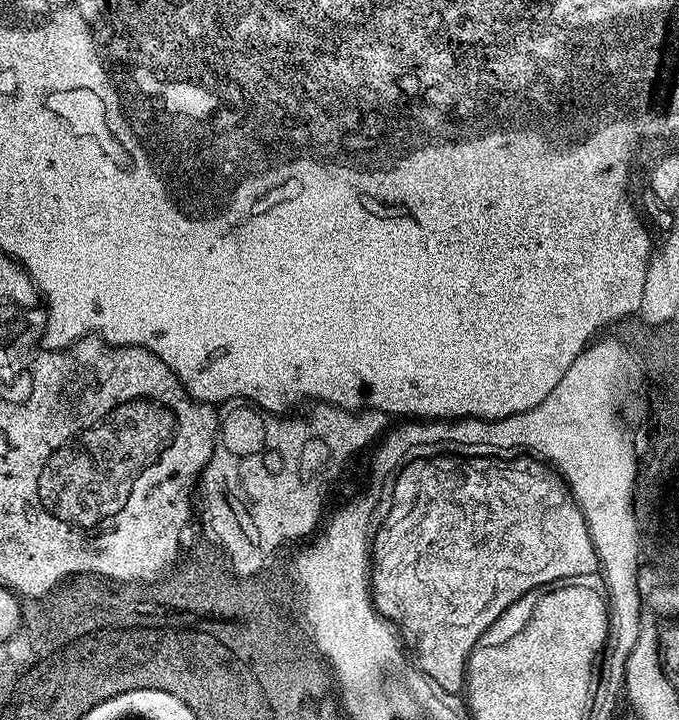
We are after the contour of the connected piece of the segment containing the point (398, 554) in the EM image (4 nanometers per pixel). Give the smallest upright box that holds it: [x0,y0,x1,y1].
[370,460,605,694]

